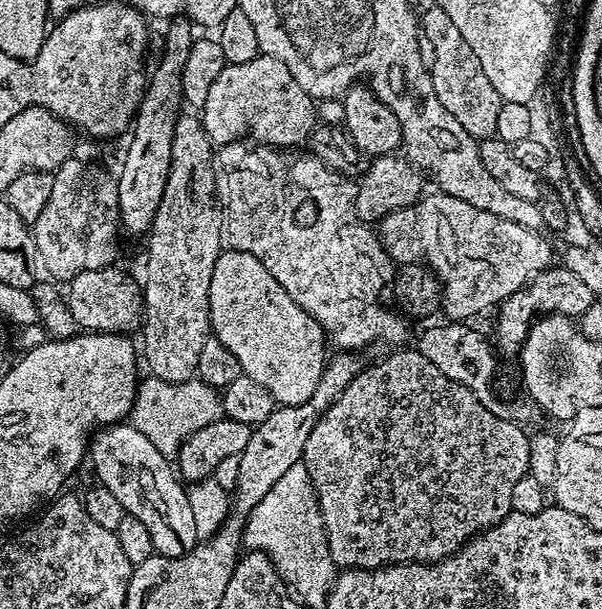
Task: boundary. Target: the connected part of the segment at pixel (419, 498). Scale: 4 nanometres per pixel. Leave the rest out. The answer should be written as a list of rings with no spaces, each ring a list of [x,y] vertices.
[[[398,348],[395,354],[387,356],[383,362],[378,362],[375,366],[367,365],[352,380],[352,384],[348,384],[348,388],[344,388],[344,392],[340,392],[340,396],[329,406],[320,416],[320,420],[316,420],[316,428],[312,428],[312,433],[308,436],[308,444],[304,444],[304,452],[302,453],[301,466],[305,468],[310,477],[310,483],[314,489],[314,495],[318,501],[318,510],[322,514],[322,527],[326,529],[326,539],[328,540],[328,548],[330,555],[334,561],[335,567],[345,568],[348,570],[381,570],[384,566],[398,566],[401,562],[439,562],[448,556],[452,556],[457,550],[469,542],[470,539],[481,534],[482,531],[495,526],[500,520],[507,518],[515,509],[514,493],[518,490],[518,485],[522,482],[522,477],[530,474],[530,438],[520,427],[510,418],[501,418],[492,412],[488,412],[488,408],[484,408],[484,404],[480,404],[480,400],[468,388],[464,388],[464,384],[456,384],[456,380],[448,380],[448,376],[444,376],[444,372],[440,372],[440,368],[436,368],[436,364],[432,364],[432,360],[427,360],[424,355],[416,348],[410,350],[402,350],[406,348]]]

